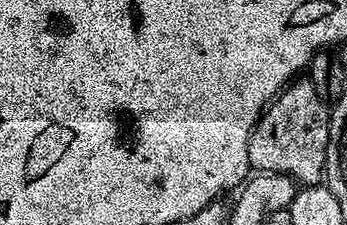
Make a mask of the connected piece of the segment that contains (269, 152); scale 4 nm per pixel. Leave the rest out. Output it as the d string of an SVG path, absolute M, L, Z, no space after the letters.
M306 76L288 83L268 103L248 141L248 165L265 174L285 174L301 187L315 186L324 178L324 153L328 147L330 106L318 96Z

